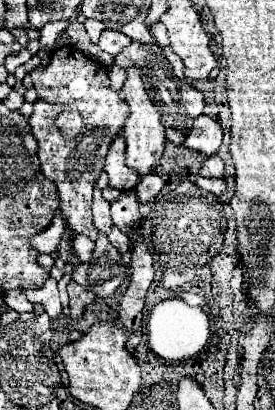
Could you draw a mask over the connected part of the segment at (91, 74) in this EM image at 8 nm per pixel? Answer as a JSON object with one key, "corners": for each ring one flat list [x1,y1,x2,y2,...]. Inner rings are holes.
{"corners":[[74,46,56,48,50,56,50,62,42,68,30,72,40,100,34,102,34,112,30,116,30,128,38,140,40,168,48,180,54,180,60,194,60,210,68,216,70,228,74,234,84,234,90,240,96,240,98,230,92,224,92,190,96,176,104,170,104,158,114,142,120,136,122,126,130,114,126,102,118,92,110,88,110,78,106,68,98,62,86,58],[68,108,82,114,82,132,80,136,66,140,56,126,56,118]]}

